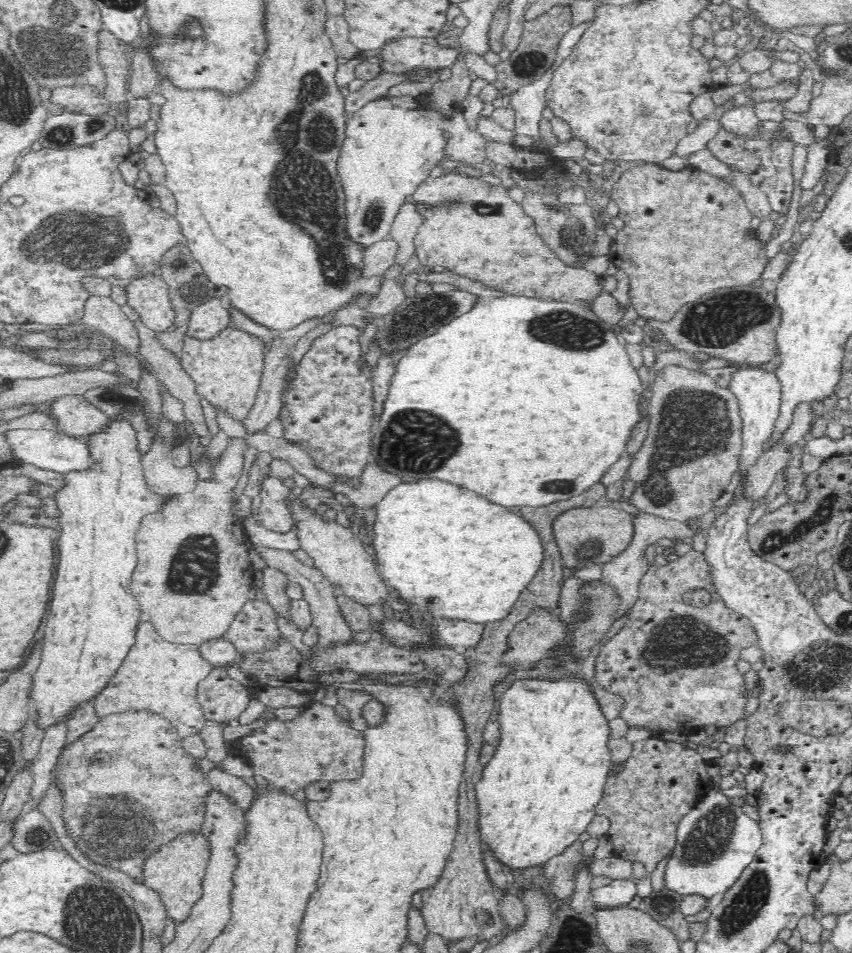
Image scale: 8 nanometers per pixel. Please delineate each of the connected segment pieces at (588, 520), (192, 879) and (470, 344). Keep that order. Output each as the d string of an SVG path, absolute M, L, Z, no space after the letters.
M602 500L593 506L574 506L560 512L552 520L552 530L564 567L567 571L572 571L583 566L605 564L624 550L631 535L631 522L626 510Z
M186 833L175 836L172 842L160 846L160 852L144 858L140 883L156 892L170 922L184 920L190 912L191 904L202 894L200 878L208 856L210 848L207 839L200 833Z
M505 294L502 296L474 297L470 306L434 326L430 334L416 335L407 340L406 348L396 356L394 372L387 380L386 396L375 413L371 429L371 454L380 467L394 474L400 481L412 478L442 478L472 489L490 502L502 506L540 506L560 499L568 499L583 492L590 482L618 458L624 446L628 426L634 418L640 420L637 402L642 386L630 364L628 351L620 346L616 331L600 315L573 301L553 301Z

